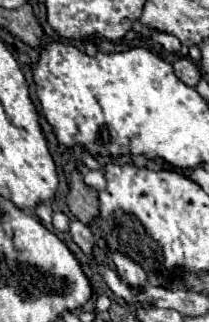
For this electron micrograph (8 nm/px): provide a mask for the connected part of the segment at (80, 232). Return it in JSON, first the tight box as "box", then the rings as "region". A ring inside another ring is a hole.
{"box":[71,221,93,257],"region":[[[71,221],[71,237],[73,237],[73,241],[91,257],[91,245],[93,245],[93,241],[91,241],[91,231],[89,231],[89,227],[87,225],[83,225],[81,221]]]}

